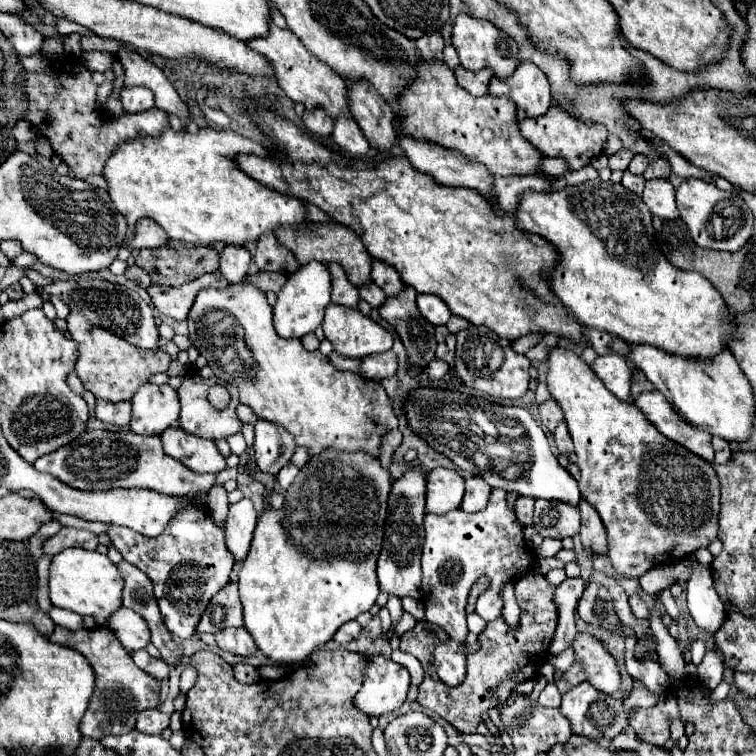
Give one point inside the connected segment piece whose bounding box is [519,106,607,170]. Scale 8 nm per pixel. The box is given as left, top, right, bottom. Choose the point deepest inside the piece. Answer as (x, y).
(557, 134)

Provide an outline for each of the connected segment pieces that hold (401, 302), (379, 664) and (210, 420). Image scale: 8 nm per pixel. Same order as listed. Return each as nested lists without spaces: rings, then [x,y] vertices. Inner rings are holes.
[[[407,286],[399,296],[387,296],[379,308],[379,314],[395,328],[405,344],[409,358],[417,366],[427,366],[429,360],[435,358],[437,342],[433,336],[433,324],[421,316],[415,298],[415,288]]]
[[[385,656],[367,658],[363,686],[353,698],[353,706],[365,716],[383,716],[401,708],[407,698],[409,672]]]
[[[191,372],[191,374],[185,374],[183,376],[183,384],[179,386],[179,402],[181,402],[181,412],[179,412],[179,426],[193,434],[193,436],[201,436],[201,438],[209,438],[209,440],[219,440],[219,438],[227,438],[231,434],[237,434],[241,432],[243,428],[243,422],[237,418],[237,404],[239,404],[239,390],[235,384],[229,384],[229,382],[221,382],[217,378],[201,378],[197,372]],[[215,384],[227,384],[233,400],[229,404],[229,408],[217,412],[209,400],[207,400],[207,390]]]

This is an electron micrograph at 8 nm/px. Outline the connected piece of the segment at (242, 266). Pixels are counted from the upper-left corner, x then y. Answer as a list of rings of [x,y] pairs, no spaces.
[[[225,246],[221,252],[221,274],[229,280],[229,284],[241,282],[247,276],[251,264],[251,254],[245,246]]]

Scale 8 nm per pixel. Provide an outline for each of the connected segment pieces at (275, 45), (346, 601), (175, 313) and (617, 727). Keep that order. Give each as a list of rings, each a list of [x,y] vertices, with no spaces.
[[[269,24],[269,34],[263,38],[253,38],[245,42],[251,50],[261,54],[263,58],[269,60],[273,66],[275,80],[279,88],[293,100],[305,104],[305,108],[315,108],[321,104],[331,116],[337,118],[339,112],[347,110],[347,82],[337,76],[325,62],[321,62],[315,54],[311,54],[301,40],[289,30],[289,28],[277,28],[275,24]]]
[[[327,448],[327,450],[311,456],[307,460],[307,464],[301,468],[297,478],[293,480],[291,488],[285,492],[283,508],[279,508],[279,510],[269,508],[269,510],[263,510],[259,514],[255,534],[253,534],[253,542],[251,542],[251,550],[249,550],[241,570],[239,570],[239,594],[241,594],[241,604],[243,604],[245,628],[251,632],[257,648],[267,658],[271,658],[275,662],[283,662],[283,664],[303,662],[305,658],[309,658],[311,652],[315,652],[325,642],[329,642],[341,624],[357,618],[361,612],[367,612],[375,604],[379,588],[377,588],[377,574],[373,572],[373,568],[377,568],[377,556],[381,552],[383,526],[385,526],[385,502],[389,498],[391,484],[393,484],[391,472],[381,466],[379,458],[375,458],[375,456],[367,454],[367,452],[345,452],[345,450]]]
[[[213,272],[213,274],[203,274],[183,286],[163,286],[163,284],[151,284],[147,288],[147,294],[151,296],[151,302],[153,306],[165,314],[165,316],[171,316],[175,320],[185,320],[187,318],[187,312],[191,310],[191,304],[197,296],[197,292],[201,288],[207,288],[207,286],[213,286],[213,288],[223,288],[219,286],[219,272]]]
[[[581,682],[579,686],[565,692],[559,710],[571,722],[573,734],[587,736],[591,740],[599,740],[601,736],[615,738],[617,734],[621,734],[629,726],[629,714],[625,712],[623,700],[619,696],[609,696],[609,694],[597,690],[591,682]]]

